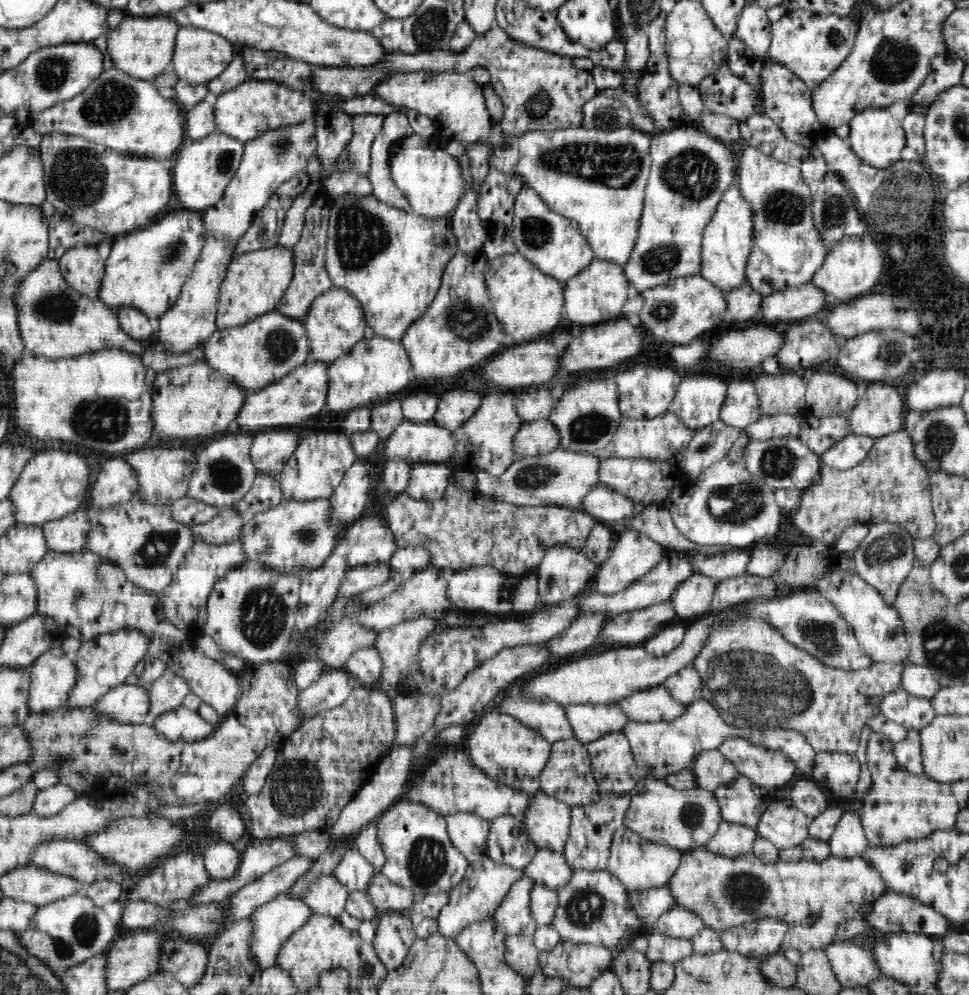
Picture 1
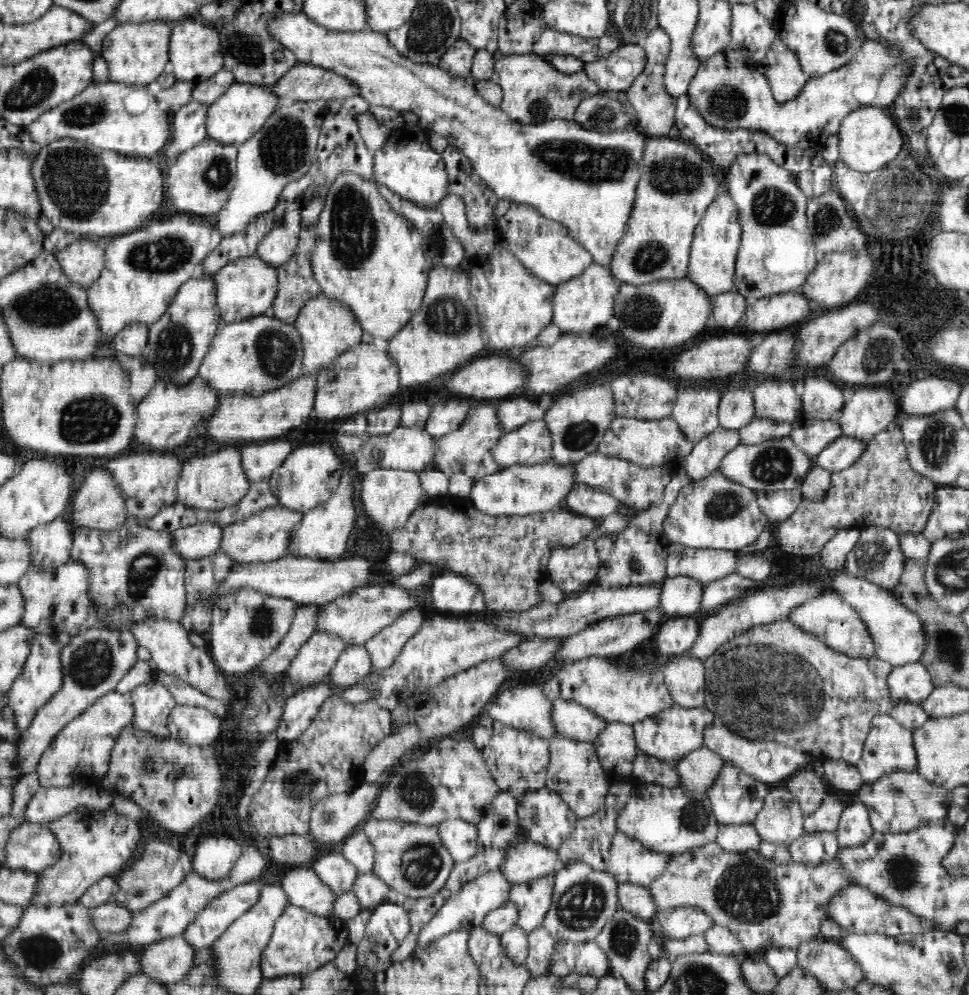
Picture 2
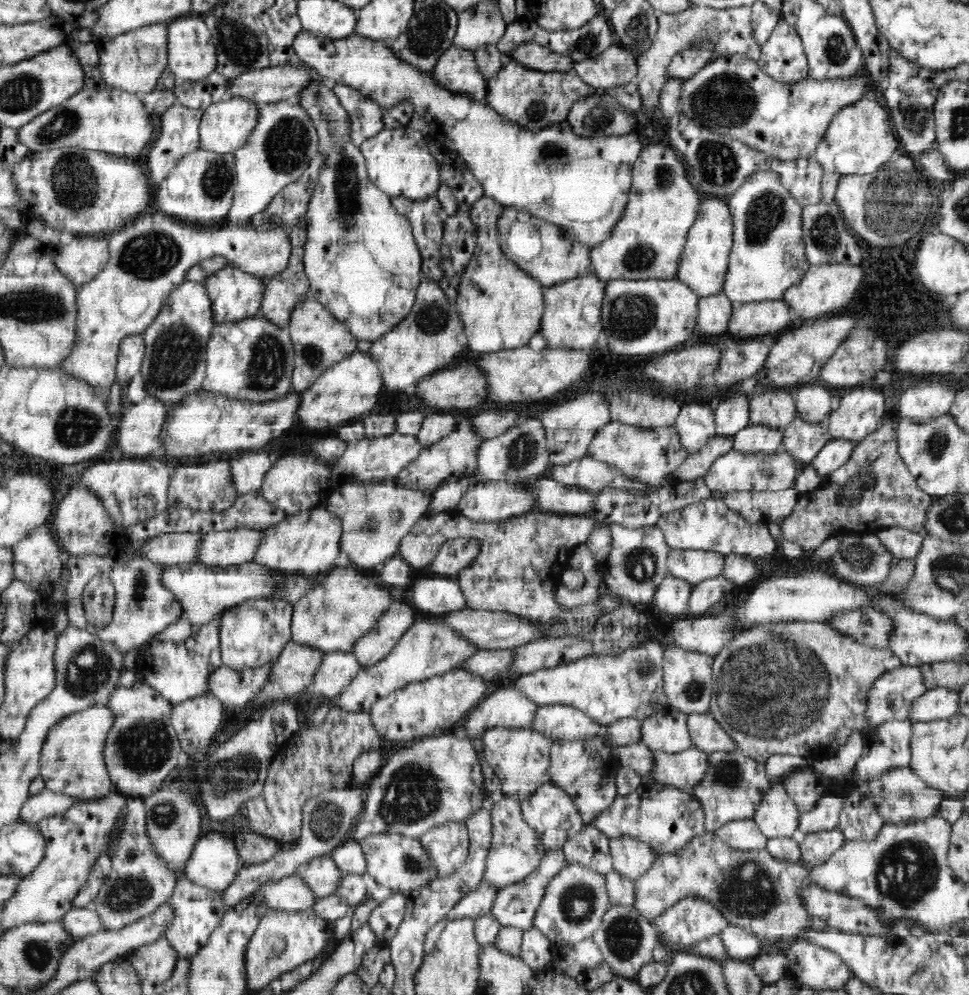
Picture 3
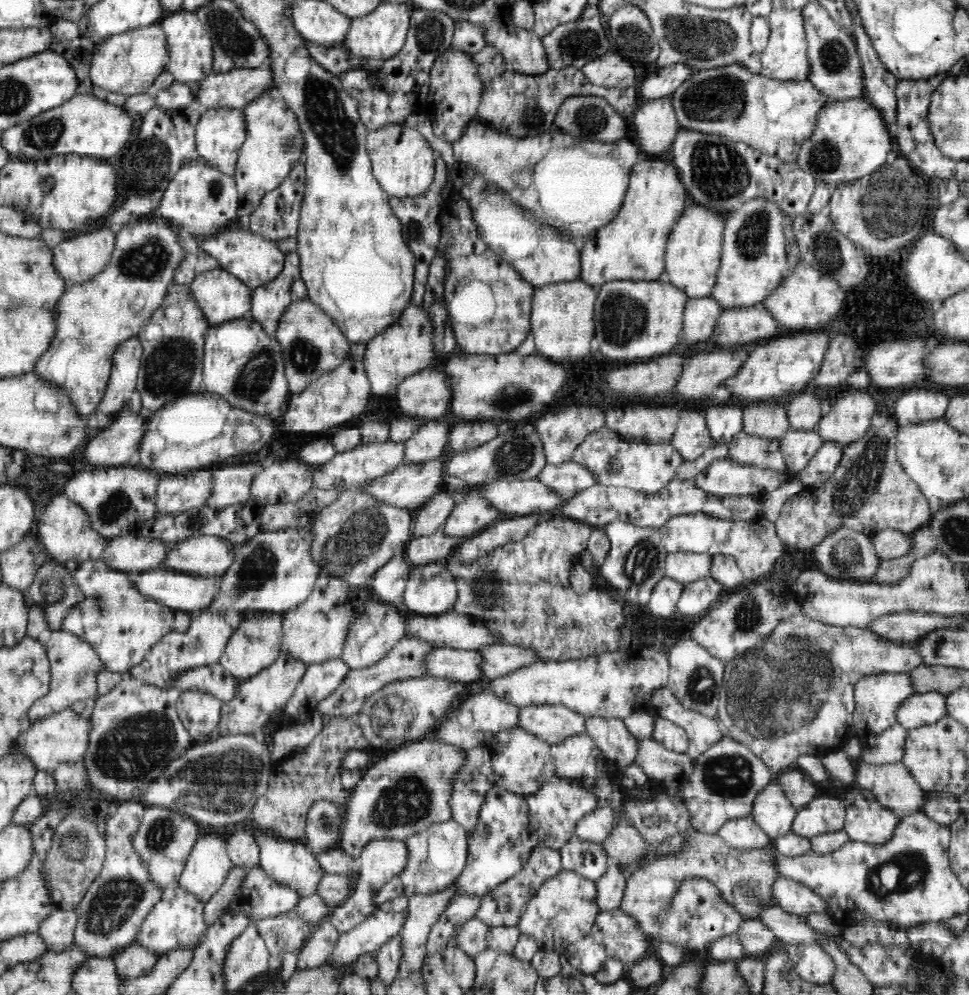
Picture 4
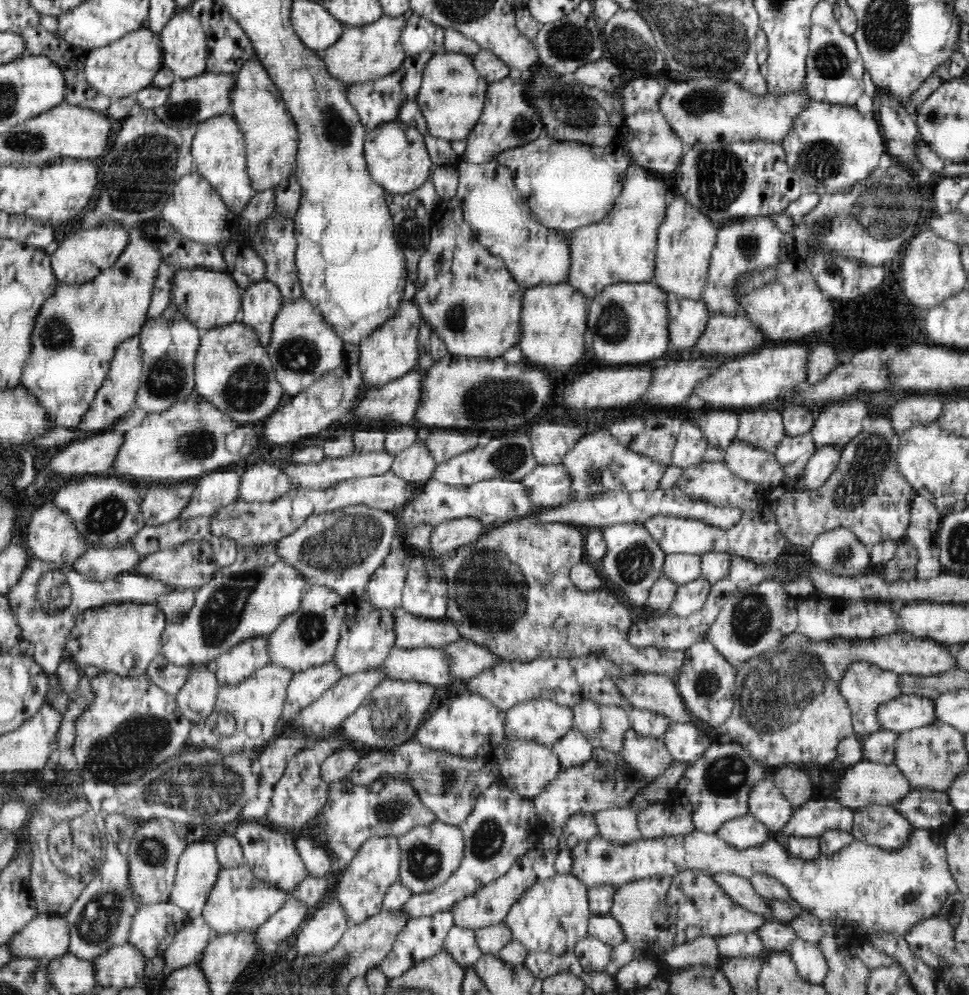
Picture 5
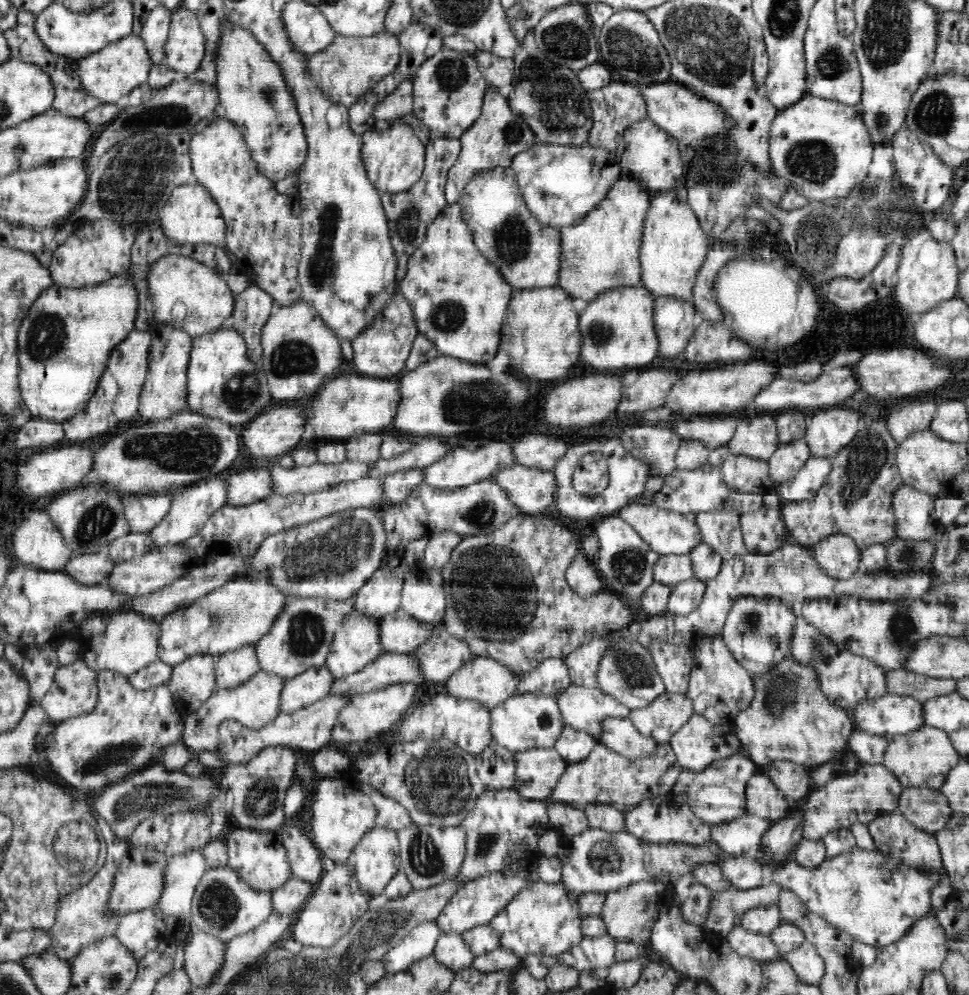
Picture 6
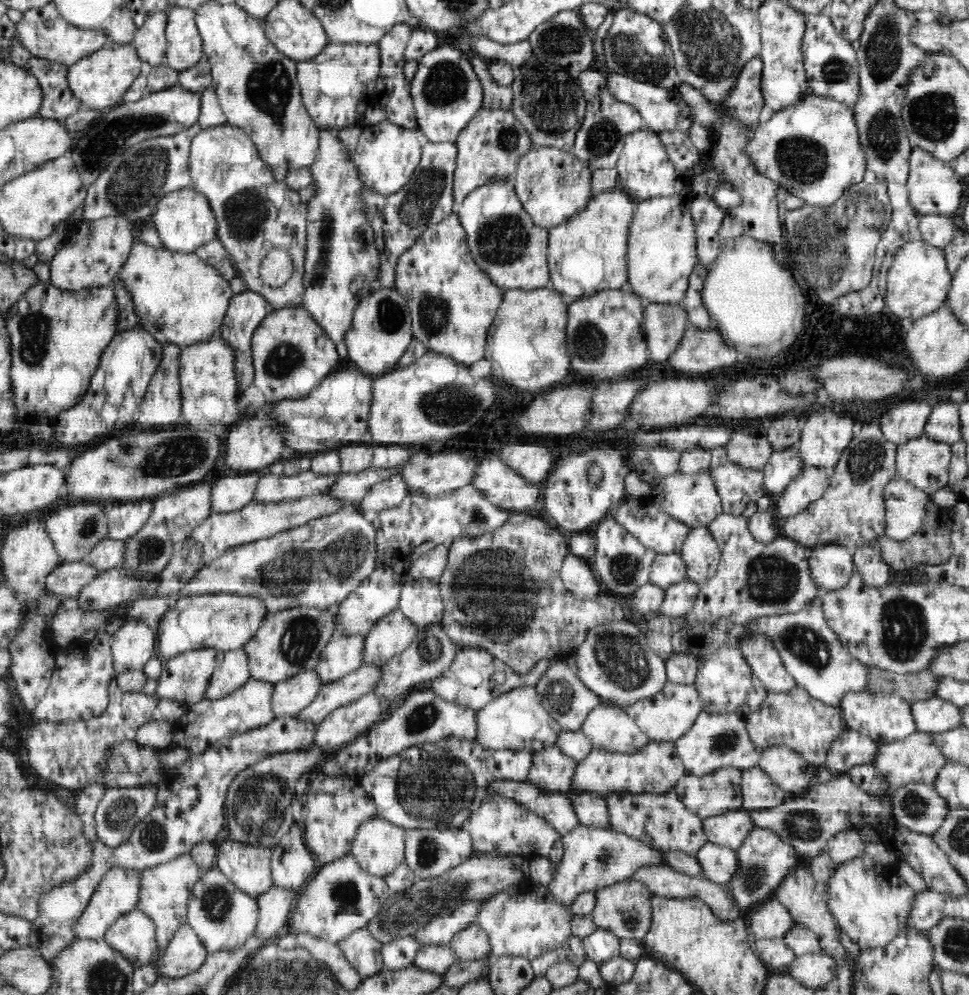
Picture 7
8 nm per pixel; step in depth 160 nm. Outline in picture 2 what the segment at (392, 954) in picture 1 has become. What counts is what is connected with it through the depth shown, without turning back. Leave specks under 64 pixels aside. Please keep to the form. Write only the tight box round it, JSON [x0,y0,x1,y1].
[357,902,410,971]

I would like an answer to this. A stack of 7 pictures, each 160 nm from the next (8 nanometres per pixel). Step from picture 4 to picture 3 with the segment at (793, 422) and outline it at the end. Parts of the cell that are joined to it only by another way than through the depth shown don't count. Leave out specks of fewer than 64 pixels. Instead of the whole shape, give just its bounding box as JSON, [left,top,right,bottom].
[796,382,832,422]

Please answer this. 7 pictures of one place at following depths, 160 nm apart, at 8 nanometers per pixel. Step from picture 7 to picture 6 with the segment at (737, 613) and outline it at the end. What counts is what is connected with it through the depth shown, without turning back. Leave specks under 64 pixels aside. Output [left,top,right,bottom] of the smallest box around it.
[646,511,938,648]

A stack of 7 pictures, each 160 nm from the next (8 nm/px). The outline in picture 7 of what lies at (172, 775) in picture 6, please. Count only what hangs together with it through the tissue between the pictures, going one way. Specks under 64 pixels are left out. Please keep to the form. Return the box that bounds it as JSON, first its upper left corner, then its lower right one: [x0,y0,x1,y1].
[94,783,159,848]

